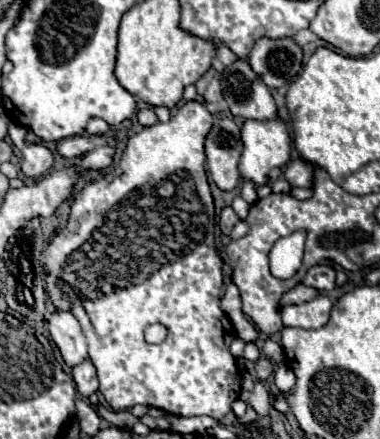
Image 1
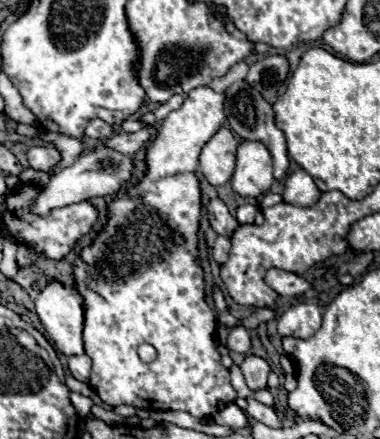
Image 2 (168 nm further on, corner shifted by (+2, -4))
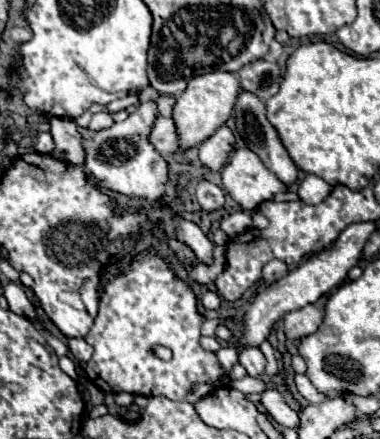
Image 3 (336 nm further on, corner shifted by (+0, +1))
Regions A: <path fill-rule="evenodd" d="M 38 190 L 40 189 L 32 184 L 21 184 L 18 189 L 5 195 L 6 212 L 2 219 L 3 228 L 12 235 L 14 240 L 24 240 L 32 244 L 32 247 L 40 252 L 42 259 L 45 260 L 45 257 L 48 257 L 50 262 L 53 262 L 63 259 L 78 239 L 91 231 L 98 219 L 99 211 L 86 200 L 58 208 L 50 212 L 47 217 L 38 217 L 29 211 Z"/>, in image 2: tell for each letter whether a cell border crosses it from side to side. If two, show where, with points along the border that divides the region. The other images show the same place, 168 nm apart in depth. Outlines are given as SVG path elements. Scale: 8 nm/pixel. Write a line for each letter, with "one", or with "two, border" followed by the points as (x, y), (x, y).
A: one

